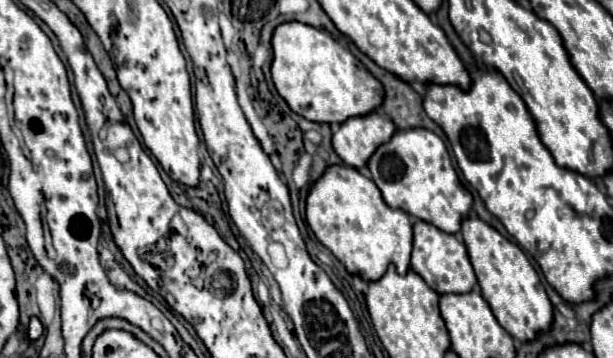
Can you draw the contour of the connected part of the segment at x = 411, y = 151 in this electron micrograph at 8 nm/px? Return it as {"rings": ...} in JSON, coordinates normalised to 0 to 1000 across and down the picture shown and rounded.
{"rings":[[[698,360],[646,366],[633,399],[623,399],[600,444],[600,478],[617,517],[626,561],[666,601],[698,617],[728,651],[747,651],[750,617],[770,578],[770,545],[754,522],[724,394]]]}

